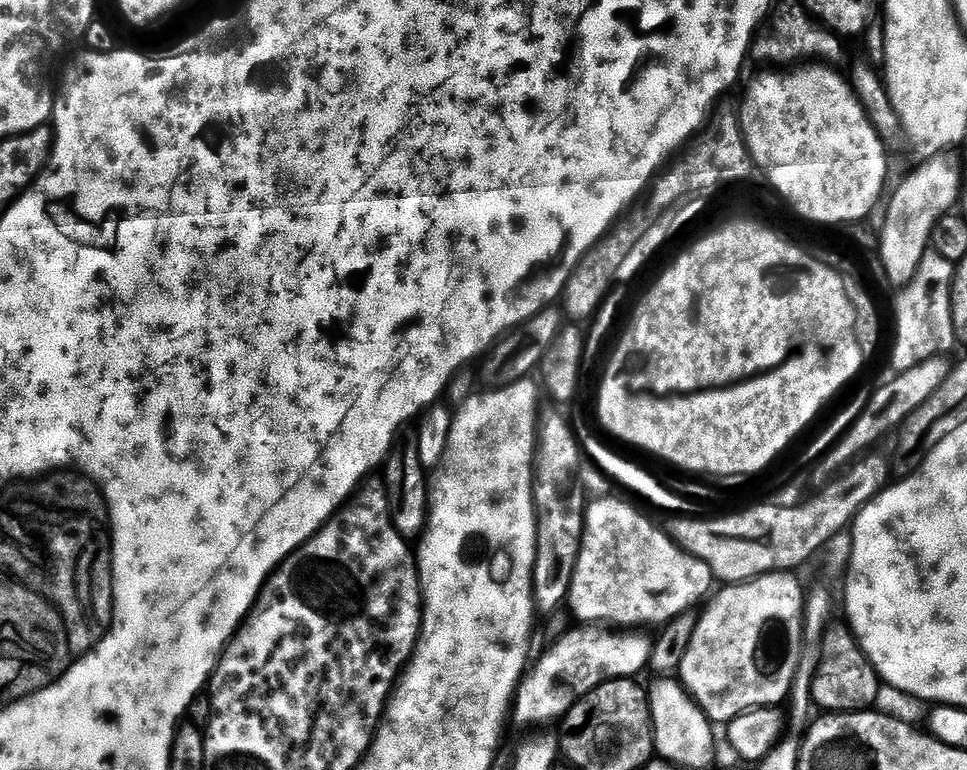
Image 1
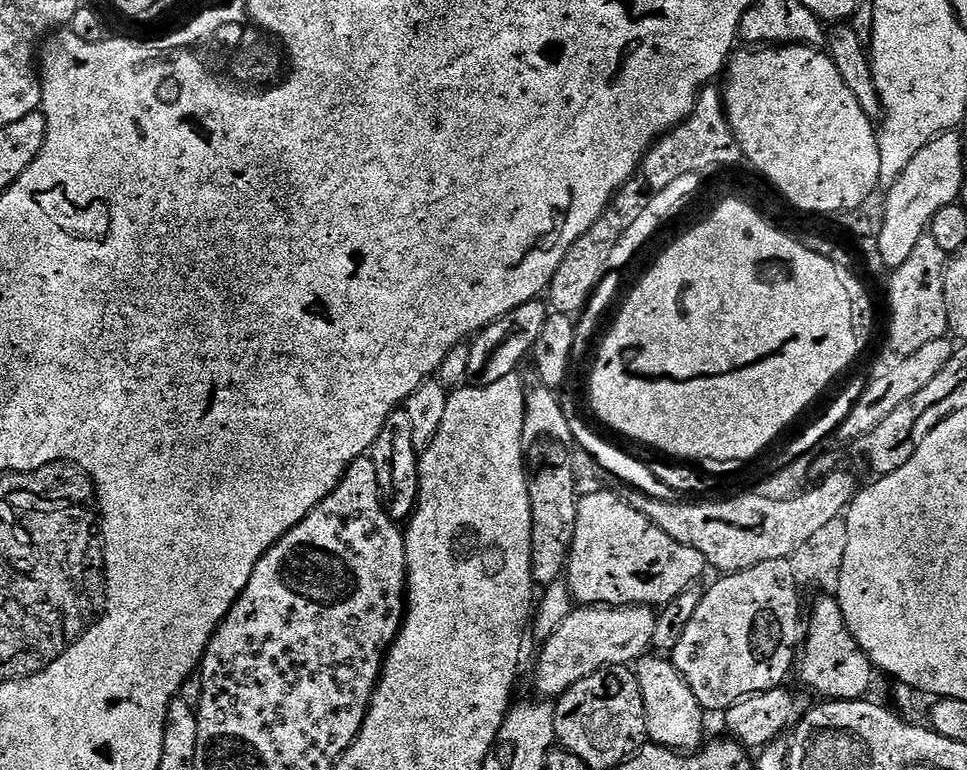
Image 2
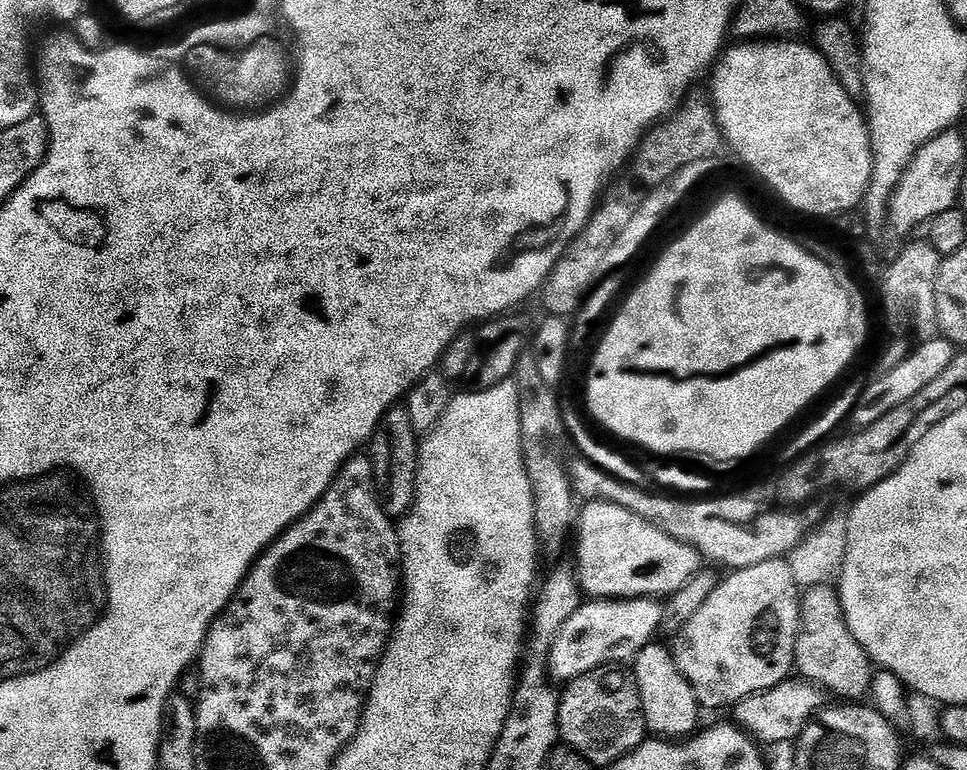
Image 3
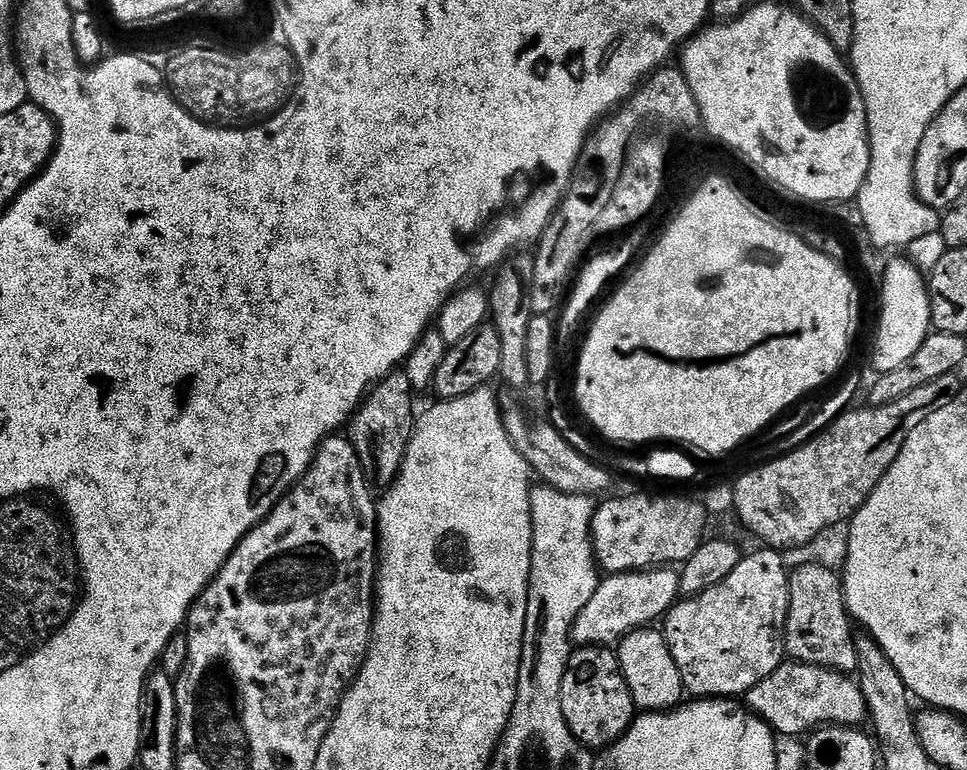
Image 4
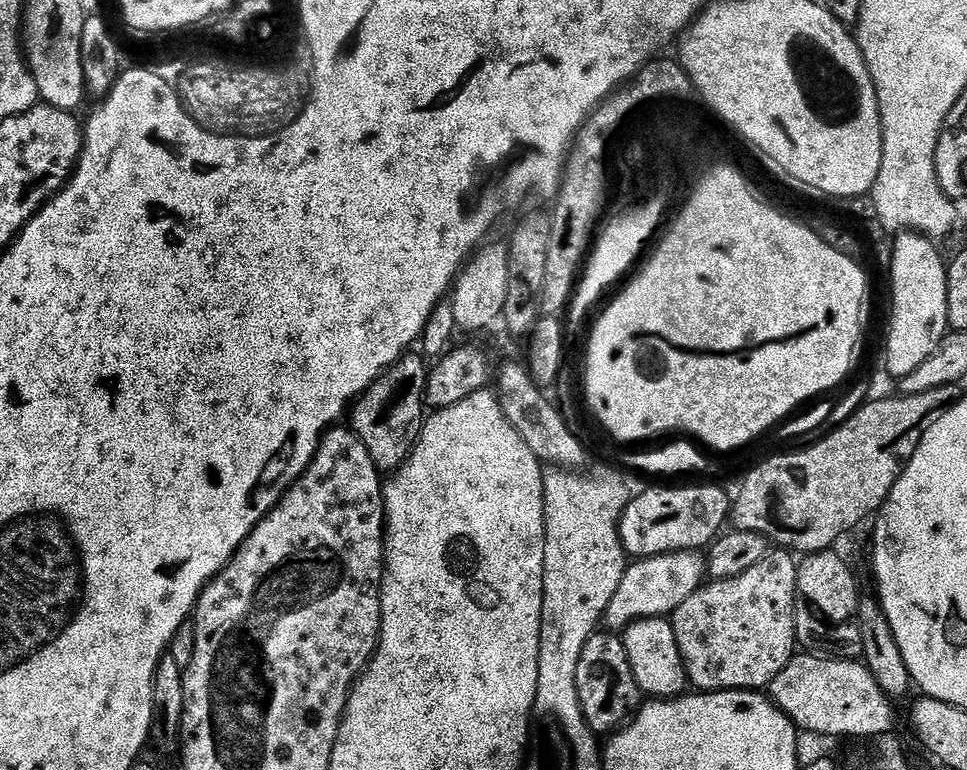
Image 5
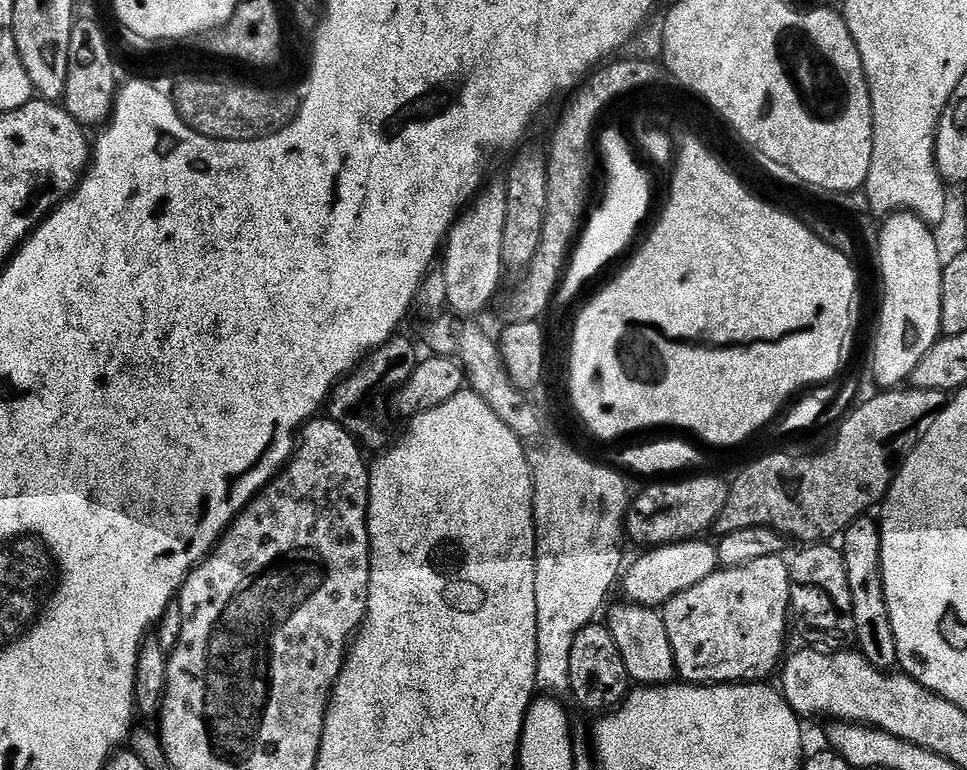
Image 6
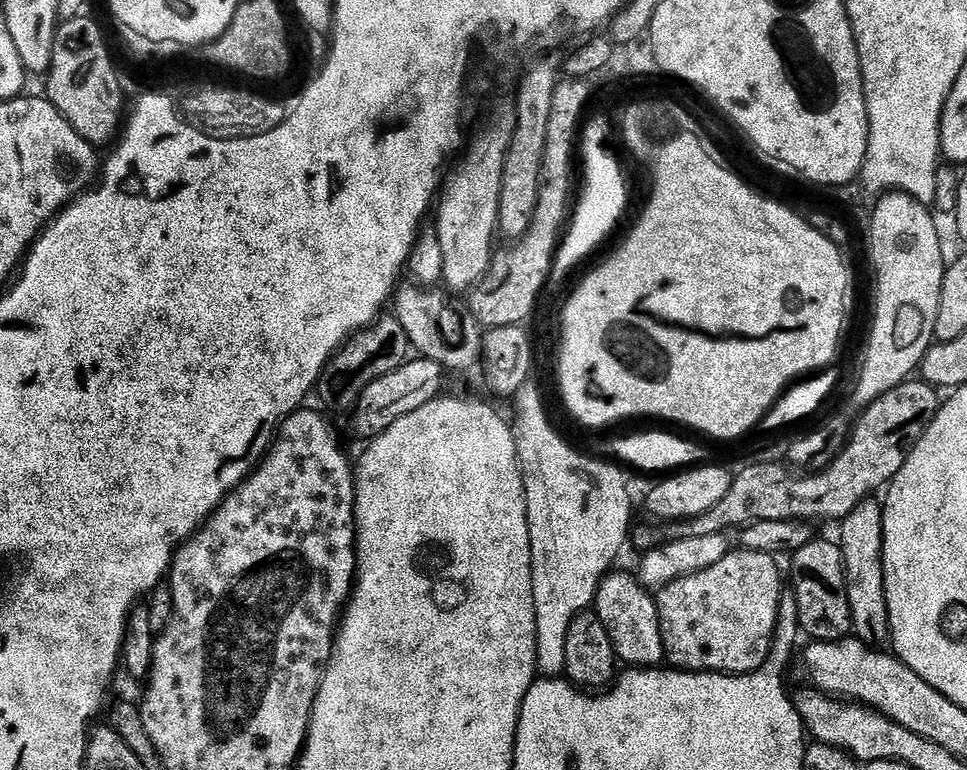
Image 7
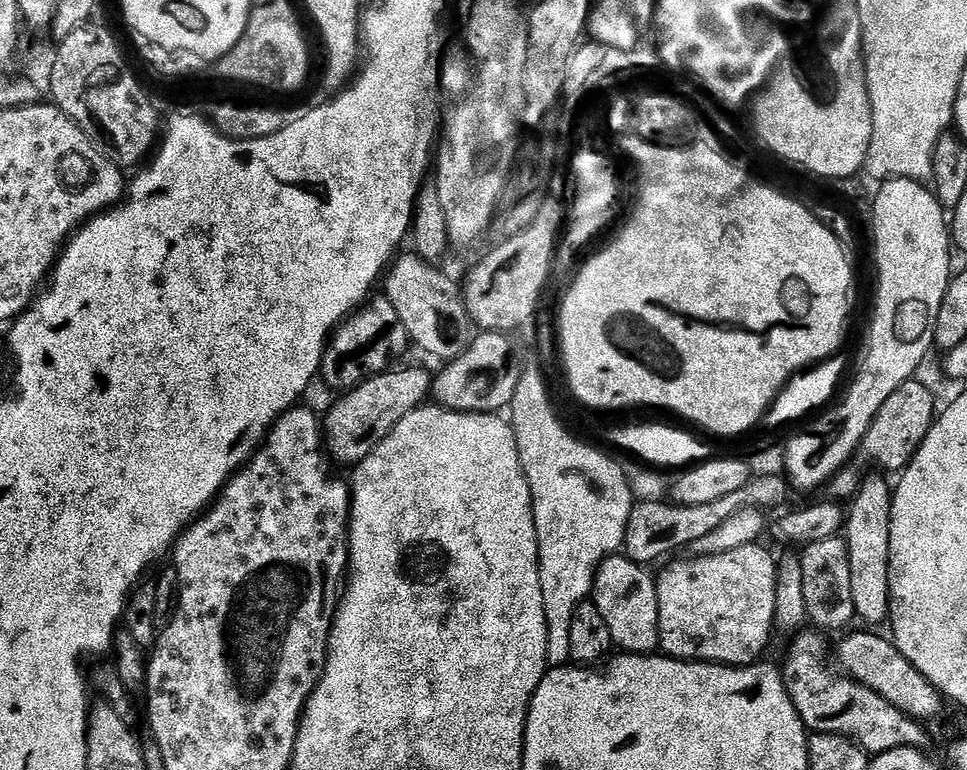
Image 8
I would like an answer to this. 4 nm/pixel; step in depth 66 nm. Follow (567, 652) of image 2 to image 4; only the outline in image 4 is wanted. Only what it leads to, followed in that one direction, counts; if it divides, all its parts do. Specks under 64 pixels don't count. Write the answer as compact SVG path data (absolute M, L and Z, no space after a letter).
M657 566L642 572L618 572L609 575L601 579L594 598L586 602L586 610L582 610L582 614L578 614L578 618L573 622L571 639L580 646L615 645L636 629L655 625L667 616L679 596L680 573L672 566Z

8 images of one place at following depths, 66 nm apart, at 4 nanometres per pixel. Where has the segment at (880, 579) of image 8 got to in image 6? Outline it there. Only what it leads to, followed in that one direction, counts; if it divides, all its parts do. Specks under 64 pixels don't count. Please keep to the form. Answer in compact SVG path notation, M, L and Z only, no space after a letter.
M859 518L842 532L844 565L848 571L852 599L850 624L856 627L859 651L877 668L887 669L888 660L896 660L896 643L884 602L884 584L880 581L880 529L875 519L868 519Z

